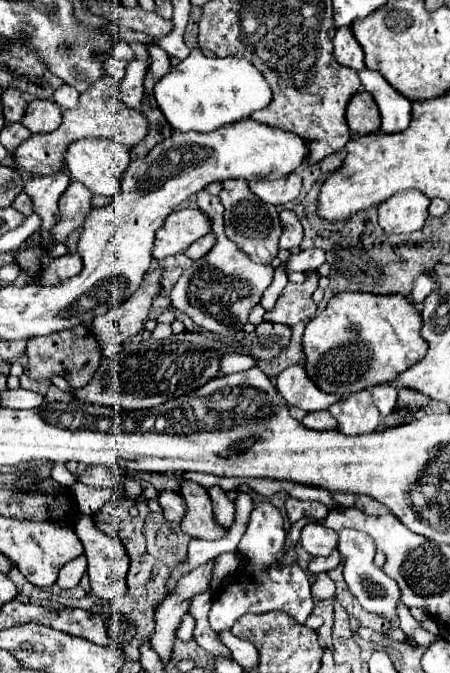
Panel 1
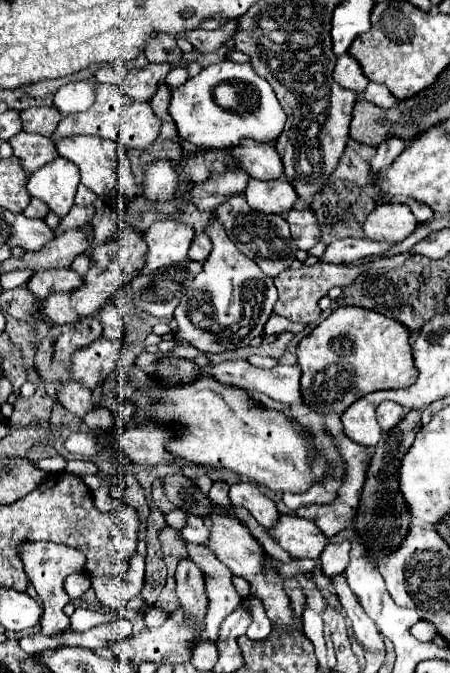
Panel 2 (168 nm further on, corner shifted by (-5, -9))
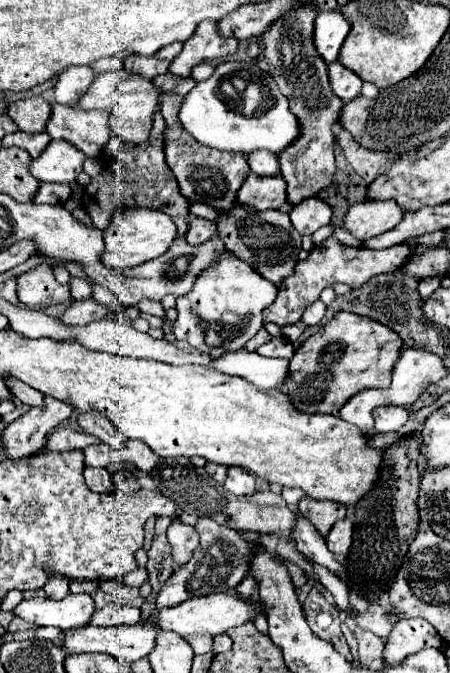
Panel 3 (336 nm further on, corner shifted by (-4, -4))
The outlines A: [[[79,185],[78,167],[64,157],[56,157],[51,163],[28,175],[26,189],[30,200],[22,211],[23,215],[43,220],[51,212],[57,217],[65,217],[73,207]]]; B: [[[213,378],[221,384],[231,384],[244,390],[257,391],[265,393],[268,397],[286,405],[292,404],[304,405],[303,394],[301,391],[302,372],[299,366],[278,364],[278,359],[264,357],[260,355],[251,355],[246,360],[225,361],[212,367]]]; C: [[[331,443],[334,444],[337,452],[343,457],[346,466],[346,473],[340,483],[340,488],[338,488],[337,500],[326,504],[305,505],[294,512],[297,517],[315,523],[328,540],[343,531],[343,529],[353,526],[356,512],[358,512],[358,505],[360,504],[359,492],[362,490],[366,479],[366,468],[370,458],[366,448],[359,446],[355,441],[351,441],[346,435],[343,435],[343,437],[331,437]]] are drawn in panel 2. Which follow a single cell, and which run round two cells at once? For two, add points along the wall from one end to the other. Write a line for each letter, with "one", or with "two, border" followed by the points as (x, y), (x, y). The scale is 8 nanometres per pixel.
A: two, border (30, 198), (38, 198), (50, 211)
B: two, border (245, 360), (257, 368), (270, 368), (277, 364)
C: one

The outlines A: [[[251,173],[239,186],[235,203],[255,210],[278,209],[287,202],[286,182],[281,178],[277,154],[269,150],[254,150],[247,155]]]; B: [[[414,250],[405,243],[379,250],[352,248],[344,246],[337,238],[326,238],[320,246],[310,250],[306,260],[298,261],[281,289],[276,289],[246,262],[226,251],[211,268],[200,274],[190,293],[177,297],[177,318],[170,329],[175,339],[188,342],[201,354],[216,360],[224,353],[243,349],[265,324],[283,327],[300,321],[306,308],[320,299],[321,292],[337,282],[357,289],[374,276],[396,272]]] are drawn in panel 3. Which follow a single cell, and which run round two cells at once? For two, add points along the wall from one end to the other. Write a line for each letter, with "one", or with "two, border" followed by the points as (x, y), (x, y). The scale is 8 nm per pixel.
A: two, border (251, 173), (262, 176), (280, 175)
B: two, border (279, 289), (275, 298), (261, 312), (263, 324)

